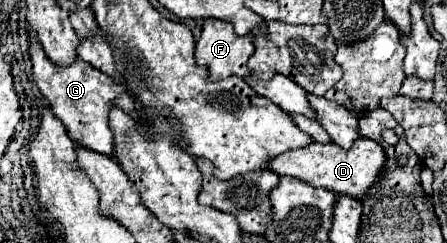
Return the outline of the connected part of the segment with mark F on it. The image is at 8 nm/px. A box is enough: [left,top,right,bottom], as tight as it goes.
[195,18,255,80]

